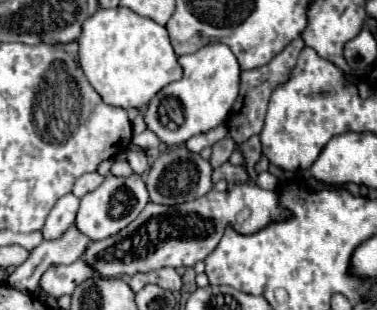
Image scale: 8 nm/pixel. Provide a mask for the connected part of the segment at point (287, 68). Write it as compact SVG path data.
M294 39L290 41L282 53L278 53L270 63L252 69L252 71L242 71L242 83L240 83L240 95L230 111L230 117L226 121L228 125L228 135L236 141L236 143L244 143L246 139L250 139L252 135L258 135L262 131L262 123L264 123L264 115L266 115L266 107L270 101L270 91L274 91L274 87L278 87L278 83L284 83L290 77L290 71L294 69L294 63L302 51L304 43L302 39Z

